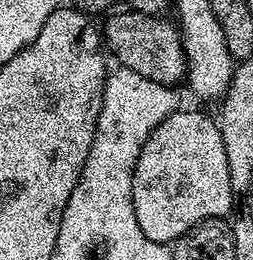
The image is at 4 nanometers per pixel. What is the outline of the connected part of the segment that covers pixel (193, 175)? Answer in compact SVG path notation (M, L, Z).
M196 110L171 111L166 120L150 134L135 164L132 177L132 203L135 219L148 240L158 244L171 244L182 237L190 227L210 218L227 217L234 206L232 177L226 158L225 142L219 123Z

